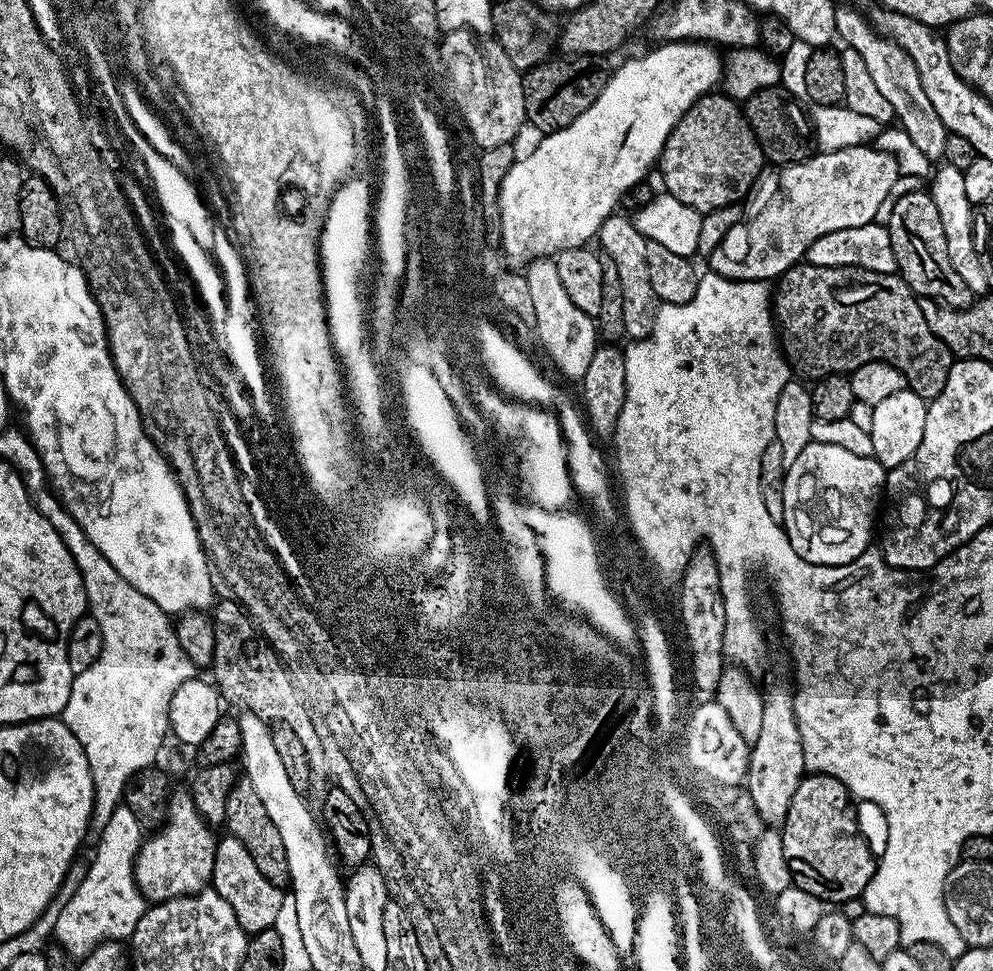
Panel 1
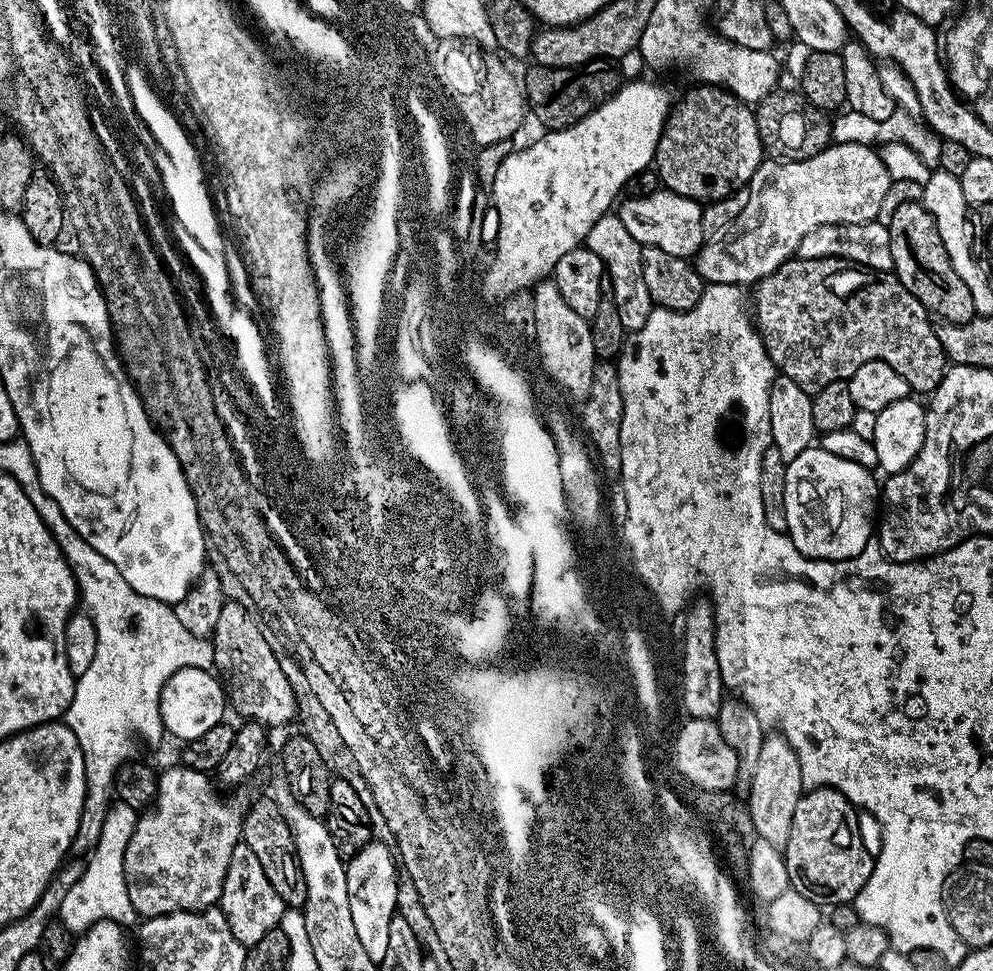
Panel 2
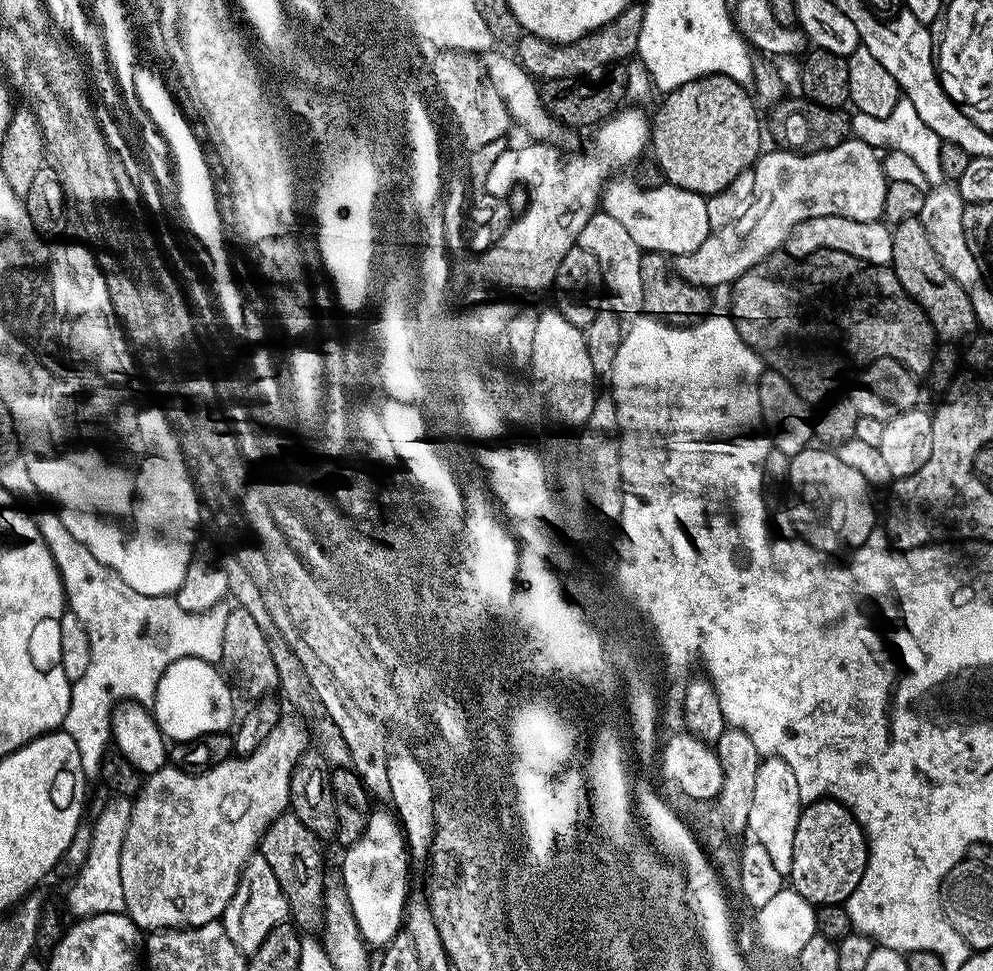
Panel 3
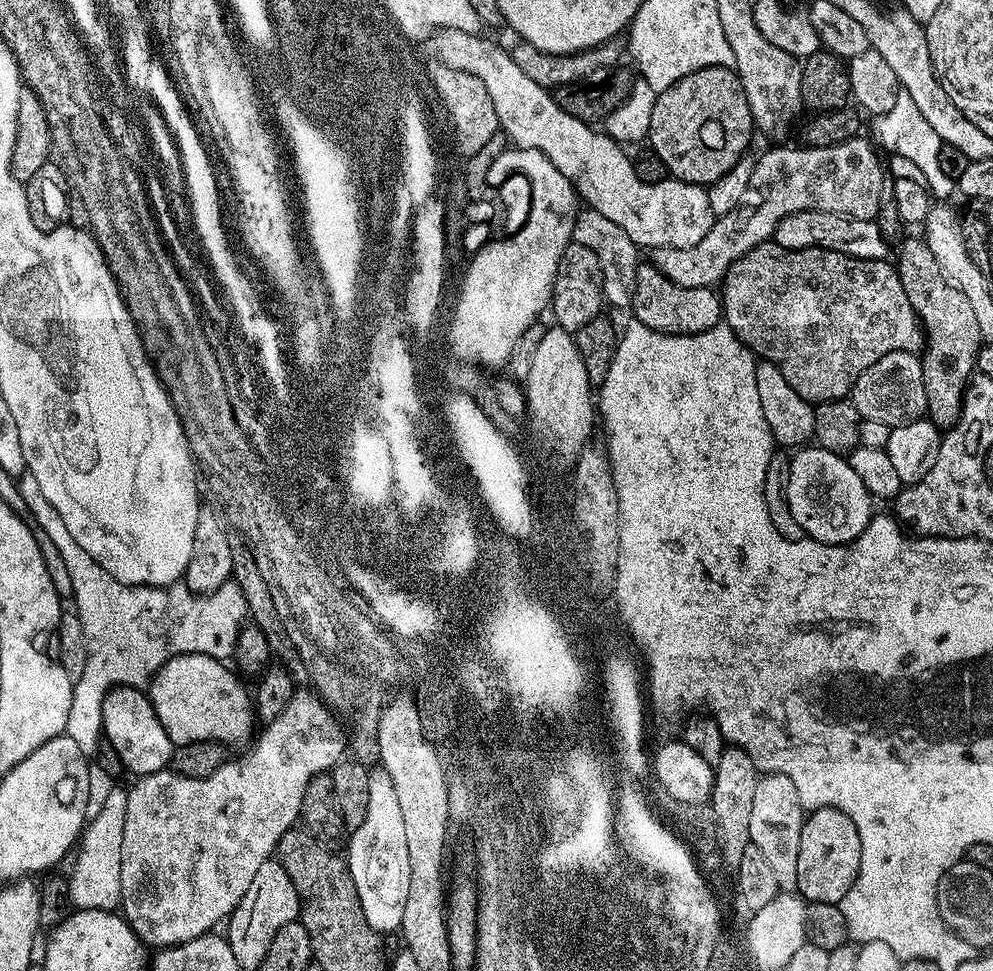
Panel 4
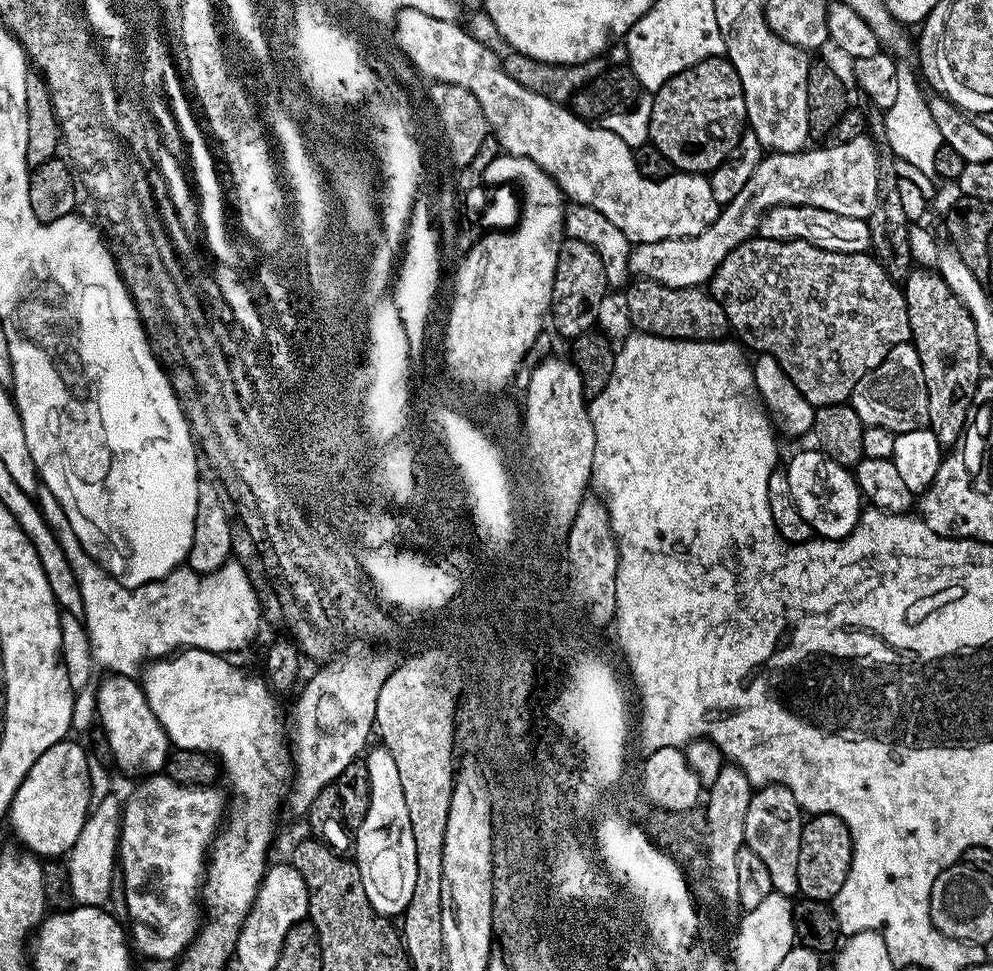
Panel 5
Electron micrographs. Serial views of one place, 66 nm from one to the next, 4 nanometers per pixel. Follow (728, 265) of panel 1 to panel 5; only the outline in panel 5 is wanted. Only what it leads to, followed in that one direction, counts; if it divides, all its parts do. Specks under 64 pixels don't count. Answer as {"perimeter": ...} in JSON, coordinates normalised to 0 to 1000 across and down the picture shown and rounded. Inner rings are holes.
{"perimeter":[[[868,139],[856,146],[839,147],[838,152],[822,152],[819,157],[807,154],[770,160],[759,175],[755,187],[751,187],[747,200],[743,200],[743,204],[726,213],[724,225],[710,239],[702,243],[692,243],[689,247],[668,247],[639,252],[632,267],[633,281],[646,288],[658,288],[676,297],[703,297],[712,294],[731,266],[731,262],[735,262],[735,257],[739,257],[747,249],[758,246],[765,234],[766,222],[782,210],[815,210],[828,216],[840,216],[840,220],[852,220],[852,225],[873,227],[882,212],[884,184],[882,149],[874,143],[873,139]]]}

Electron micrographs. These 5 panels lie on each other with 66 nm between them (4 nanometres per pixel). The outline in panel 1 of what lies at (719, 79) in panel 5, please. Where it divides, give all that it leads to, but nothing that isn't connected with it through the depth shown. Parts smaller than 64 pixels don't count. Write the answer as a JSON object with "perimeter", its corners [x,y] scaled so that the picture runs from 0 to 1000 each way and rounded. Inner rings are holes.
{"perimeter":[[[732,97],[721,98],[707,99],[703,105],[699,105],[699,109],[695,109],[695,113],[691,113],[691,117],[687,117],[679,134],[675,134],[675,142],[671,142],[663,166],[663,177],[665,173],[669,180],[668,197],[706,220],[745,210],[758,197],[765,178],[771,172],[769,156],[759,142],[759,134],[755,134],[751,126],[748,110]]]}

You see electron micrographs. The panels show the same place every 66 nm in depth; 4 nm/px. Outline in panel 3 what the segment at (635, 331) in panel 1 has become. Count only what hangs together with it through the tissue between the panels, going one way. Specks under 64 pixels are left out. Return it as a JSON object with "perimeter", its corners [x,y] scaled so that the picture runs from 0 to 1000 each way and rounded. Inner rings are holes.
{"perimeter":[[[602,216],[586,233],[586,241],[582,248],[582,254],[586,257],[594,257],[598,266],[602,266],[604,271],[604,281],[608,287],[606,294],[610,302],[611,316],[616,318],[619,325],[625,331],[632,332],[649,321],[647,311],[647,256],[638,245],[634,245],[634,240],[619,227],[614,225],[607,216]]]}

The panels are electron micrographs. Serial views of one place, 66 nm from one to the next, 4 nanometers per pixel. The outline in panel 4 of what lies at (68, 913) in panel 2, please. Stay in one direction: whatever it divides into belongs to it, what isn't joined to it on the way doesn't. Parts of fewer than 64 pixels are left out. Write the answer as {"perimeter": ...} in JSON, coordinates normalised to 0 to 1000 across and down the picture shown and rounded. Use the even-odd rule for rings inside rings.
{"perimeter":[[[123,811],[113,812],[105,820],[101,833],[92,837],[81,859],[76,874],[77,887],[73,890],[73,902],[67,903],[70,925],[78,936],[90,935],[104,939],[121,931],[123,908],[123,859],[127,855],[127,826],[129,817]]]}

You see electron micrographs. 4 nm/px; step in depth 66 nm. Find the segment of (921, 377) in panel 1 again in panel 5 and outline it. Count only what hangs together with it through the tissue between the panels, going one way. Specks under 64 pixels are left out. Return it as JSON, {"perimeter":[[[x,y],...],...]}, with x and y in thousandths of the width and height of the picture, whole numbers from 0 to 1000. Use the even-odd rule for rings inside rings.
{"perimeter":[[[762,242],[756,247],[747,249],[739,257],[735,257],[735,262],[731,262],[731,266],[717,283],[715,300],[717,306],[727,315],[727,319],[731,319],[731,327],[736,341],[743,347],[744,353],[750,359],[758,358],[758,364],[779,368],[788,377],[788,381],[792,381],[796,393],[800,393],[800,398],[804,398],[808,410],[812,410],[812,414],[816,414],[821,421],[857,413],[860,398],[864,398],[867,389],[876,381],[884,378],[892,369],[892,365],[896,365],[896,360],[900,360],[900,356],[915,353],[918,345],[907,294],[899,289],[881,263],[874,260],[848,262],[840,257],[828,257],[811,247],[776,247],[770,243]]]}

